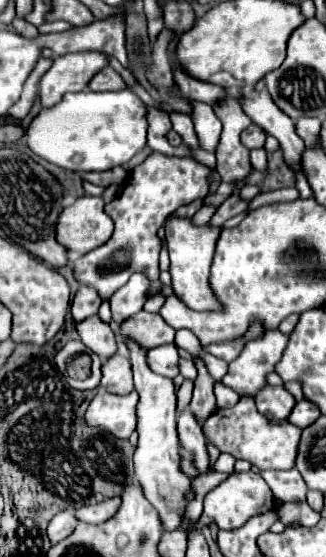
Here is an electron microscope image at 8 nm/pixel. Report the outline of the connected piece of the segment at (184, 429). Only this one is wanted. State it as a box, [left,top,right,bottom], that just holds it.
[178,411,210,473]

